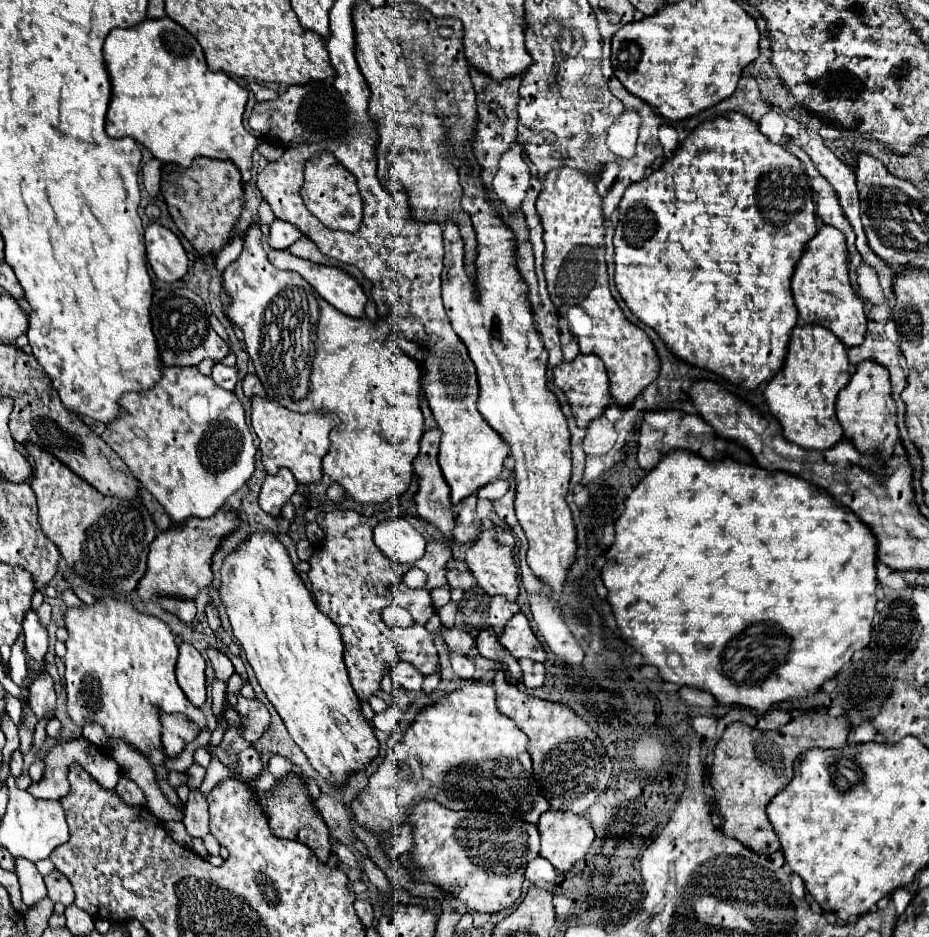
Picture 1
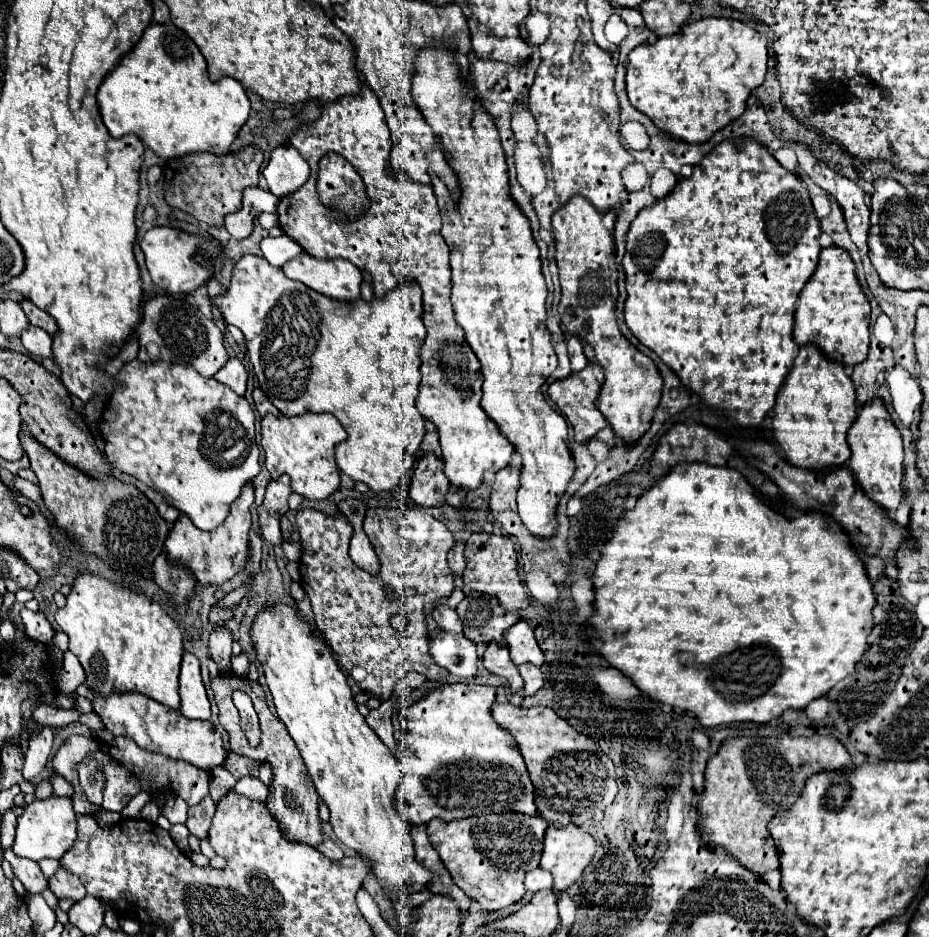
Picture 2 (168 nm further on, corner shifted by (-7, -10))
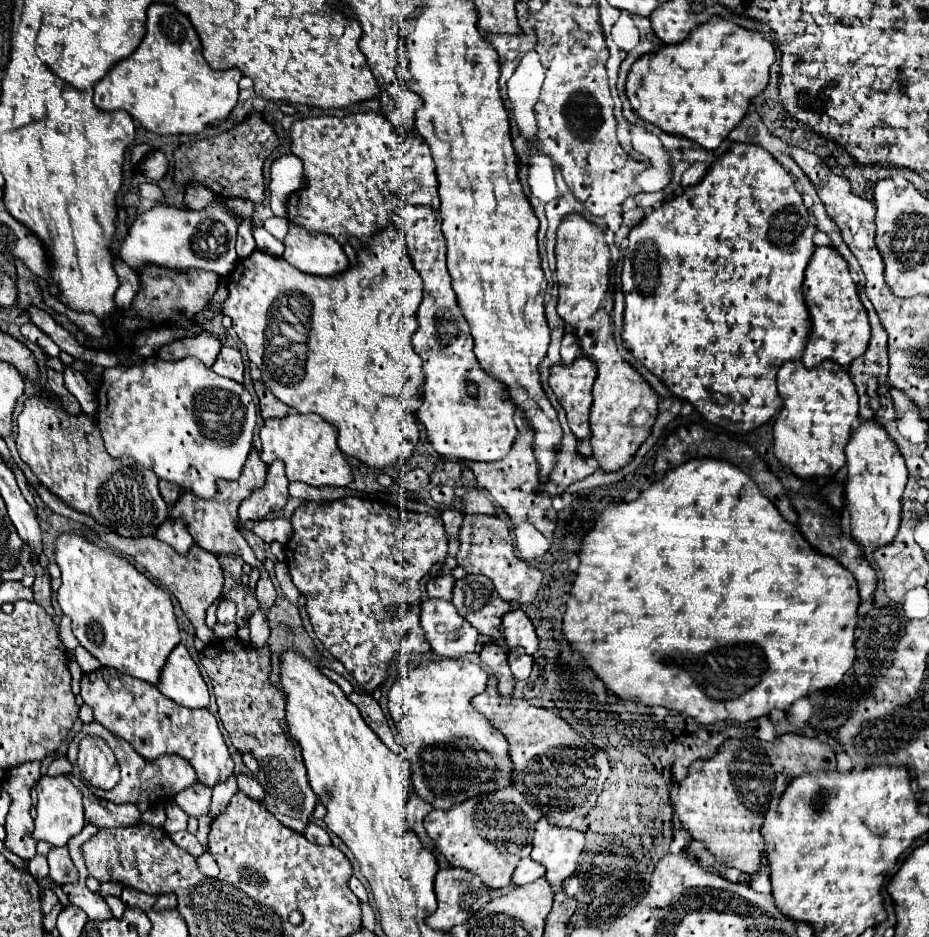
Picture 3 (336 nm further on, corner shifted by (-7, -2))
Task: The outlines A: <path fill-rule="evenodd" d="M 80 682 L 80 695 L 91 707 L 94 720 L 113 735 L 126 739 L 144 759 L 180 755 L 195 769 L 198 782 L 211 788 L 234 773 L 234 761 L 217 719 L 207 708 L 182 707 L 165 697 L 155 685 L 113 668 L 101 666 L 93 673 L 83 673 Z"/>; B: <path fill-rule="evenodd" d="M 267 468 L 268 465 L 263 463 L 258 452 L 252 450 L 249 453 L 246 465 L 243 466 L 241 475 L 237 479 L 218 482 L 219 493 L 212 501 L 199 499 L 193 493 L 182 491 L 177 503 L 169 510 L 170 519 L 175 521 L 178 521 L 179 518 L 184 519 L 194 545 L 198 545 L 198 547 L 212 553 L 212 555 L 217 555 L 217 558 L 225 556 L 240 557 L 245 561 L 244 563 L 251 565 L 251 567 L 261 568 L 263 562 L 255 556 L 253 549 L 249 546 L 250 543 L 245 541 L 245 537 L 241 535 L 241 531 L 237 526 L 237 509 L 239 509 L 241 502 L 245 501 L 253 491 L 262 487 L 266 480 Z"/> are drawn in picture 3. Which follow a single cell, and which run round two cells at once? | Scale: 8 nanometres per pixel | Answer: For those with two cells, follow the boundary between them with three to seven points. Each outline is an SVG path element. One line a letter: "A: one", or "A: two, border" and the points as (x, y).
A: one
B: one

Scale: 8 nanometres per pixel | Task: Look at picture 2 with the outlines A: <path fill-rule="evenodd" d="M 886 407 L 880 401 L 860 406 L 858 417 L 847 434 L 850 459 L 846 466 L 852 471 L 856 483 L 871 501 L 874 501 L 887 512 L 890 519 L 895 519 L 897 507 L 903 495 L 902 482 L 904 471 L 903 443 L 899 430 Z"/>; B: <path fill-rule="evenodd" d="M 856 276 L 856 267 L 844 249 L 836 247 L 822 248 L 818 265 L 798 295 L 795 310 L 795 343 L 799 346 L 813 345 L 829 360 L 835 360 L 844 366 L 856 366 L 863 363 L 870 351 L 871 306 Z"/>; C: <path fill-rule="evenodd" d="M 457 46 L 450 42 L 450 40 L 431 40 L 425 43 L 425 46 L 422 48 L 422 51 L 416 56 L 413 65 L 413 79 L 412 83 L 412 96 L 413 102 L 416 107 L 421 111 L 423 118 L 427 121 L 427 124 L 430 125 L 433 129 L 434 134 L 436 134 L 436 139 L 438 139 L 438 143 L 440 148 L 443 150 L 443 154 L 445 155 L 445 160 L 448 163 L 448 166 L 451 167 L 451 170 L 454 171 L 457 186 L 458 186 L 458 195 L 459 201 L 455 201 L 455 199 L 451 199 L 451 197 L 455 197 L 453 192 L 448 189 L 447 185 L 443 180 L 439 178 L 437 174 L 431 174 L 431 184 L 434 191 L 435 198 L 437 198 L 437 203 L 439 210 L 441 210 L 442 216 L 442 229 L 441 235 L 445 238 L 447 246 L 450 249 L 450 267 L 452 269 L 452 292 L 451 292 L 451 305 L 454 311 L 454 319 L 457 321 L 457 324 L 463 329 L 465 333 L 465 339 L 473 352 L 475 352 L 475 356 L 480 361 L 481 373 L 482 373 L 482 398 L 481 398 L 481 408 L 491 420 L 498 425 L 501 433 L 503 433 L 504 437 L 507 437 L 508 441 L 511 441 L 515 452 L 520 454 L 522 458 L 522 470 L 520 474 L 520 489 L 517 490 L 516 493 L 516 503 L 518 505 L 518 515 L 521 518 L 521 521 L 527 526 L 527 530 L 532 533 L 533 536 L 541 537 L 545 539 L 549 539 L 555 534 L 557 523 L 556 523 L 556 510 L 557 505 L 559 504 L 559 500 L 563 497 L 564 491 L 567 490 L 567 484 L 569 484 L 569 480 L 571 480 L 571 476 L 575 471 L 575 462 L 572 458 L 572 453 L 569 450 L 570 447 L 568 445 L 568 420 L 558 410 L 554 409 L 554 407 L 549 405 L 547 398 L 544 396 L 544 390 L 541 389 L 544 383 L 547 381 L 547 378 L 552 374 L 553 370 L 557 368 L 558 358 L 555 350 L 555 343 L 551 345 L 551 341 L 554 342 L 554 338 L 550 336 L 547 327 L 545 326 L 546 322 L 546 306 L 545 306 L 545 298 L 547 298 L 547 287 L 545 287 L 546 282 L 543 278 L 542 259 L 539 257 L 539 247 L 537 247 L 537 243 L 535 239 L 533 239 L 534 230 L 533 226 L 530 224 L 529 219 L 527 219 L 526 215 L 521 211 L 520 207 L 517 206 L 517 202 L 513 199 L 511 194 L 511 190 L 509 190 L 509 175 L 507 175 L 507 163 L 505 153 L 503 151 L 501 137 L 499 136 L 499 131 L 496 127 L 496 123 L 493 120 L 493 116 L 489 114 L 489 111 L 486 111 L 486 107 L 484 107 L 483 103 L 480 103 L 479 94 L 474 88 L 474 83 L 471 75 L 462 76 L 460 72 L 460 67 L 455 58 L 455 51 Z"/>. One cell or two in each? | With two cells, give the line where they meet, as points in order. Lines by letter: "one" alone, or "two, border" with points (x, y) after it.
A: one
B: one
C: one

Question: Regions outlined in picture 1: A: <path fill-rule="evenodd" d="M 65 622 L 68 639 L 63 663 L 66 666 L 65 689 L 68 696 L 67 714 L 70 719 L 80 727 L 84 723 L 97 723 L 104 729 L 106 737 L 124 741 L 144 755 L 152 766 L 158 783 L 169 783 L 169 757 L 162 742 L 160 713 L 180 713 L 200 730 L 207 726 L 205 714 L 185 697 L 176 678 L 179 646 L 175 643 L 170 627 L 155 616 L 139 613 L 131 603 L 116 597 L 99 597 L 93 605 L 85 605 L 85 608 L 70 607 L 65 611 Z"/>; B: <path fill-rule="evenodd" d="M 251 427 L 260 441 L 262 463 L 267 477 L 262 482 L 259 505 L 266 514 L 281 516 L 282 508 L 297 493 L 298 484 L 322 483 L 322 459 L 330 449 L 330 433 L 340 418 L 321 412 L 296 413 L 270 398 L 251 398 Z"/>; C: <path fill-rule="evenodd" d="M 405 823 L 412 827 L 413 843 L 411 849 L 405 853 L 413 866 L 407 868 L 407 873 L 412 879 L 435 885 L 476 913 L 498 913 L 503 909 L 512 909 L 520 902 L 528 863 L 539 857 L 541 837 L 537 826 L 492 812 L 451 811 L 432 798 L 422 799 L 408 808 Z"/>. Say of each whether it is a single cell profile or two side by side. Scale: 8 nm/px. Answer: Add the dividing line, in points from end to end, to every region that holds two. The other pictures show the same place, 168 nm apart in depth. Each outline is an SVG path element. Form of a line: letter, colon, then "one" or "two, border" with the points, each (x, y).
A: one
B: two, border (267, 475), (275, 474), (281, 468), (286, 467), (298, 483)
C: one

